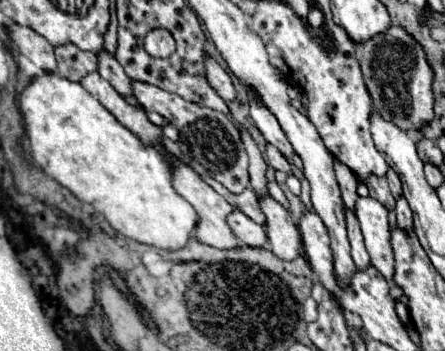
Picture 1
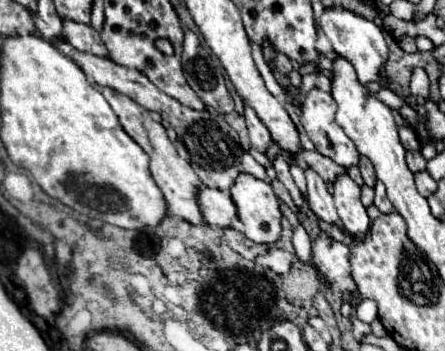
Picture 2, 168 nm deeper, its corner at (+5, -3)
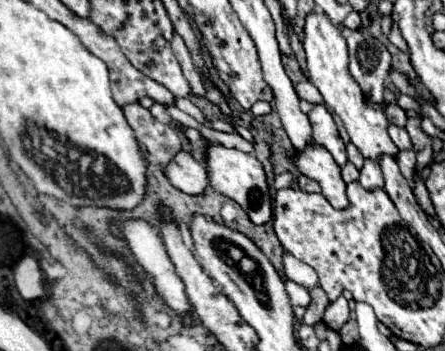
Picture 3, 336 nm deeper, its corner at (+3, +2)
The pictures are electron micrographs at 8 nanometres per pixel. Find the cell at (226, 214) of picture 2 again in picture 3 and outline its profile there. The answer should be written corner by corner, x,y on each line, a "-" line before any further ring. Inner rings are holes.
181,149
169,163
167,169
163,169
169,183
189,195
205,193
209,179
207,179
207,167
201,161
195,161
195,157

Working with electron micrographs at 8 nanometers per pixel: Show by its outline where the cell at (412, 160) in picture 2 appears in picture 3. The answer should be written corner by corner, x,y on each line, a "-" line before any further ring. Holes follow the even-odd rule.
389,123
387,133
389,133
391,141
393,141
399,149
411,149
411,147
413,147
413,145
411,145
411,139
409,139
409,135
407,135
407,131
405,131
403,127
397,127
397,125
391,125
391,123

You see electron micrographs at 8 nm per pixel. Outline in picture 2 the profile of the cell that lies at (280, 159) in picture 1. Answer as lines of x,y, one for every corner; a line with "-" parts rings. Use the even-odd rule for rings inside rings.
245,106
245,120
247,120
247,128
249,128
249,138
251,138
251,146
261,152
267,154
267,148
271,146
271,136
269,130
261,124
261,120
255,116
255,112

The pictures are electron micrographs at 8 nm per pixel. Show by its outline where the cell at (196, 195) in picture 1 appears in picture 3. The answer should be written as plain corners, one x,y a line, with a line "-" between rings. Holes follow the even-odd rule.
139,103
123,107
123,113
135,133
135,139
141,143
141,147
147,149
149,159
163,169
169,159
181,149
181,139
177,131
171,125
157,121
149,113
149,109
143,109

